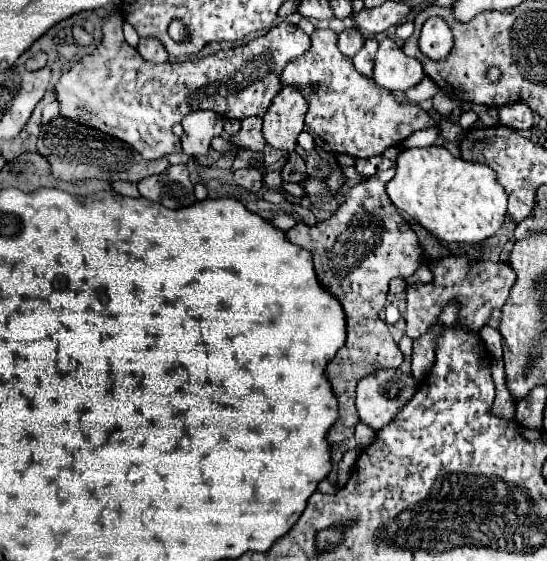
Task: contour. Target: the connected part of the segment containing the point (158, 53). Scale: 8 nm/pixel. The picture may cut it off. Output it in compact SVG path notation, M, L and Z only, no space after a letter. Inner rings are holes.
M142 37L138 43L138 51L146 61L164 63L168 59L164 45L160 45L160 41L156 41L156 37Z

